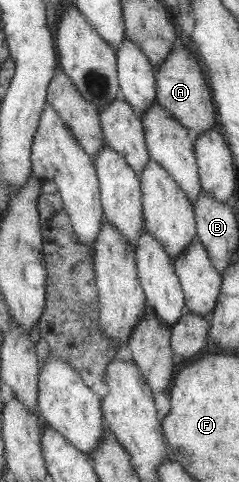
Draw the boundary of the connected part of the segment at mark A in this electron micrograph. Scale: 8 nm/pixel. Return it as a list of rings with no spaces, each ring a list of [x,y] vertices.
[[[185,45],[171,49],[167,59],[156,68],[156,101],[173,117],[179,119],[181,125],[187,127],[192,138],[209,131],[217,123],[212,90],[209,84],[205,83],[199,63]]]

